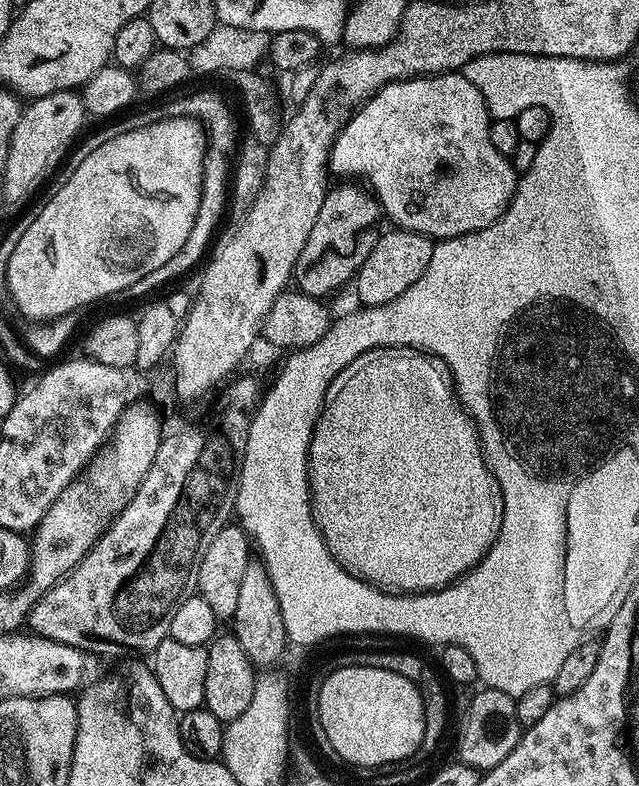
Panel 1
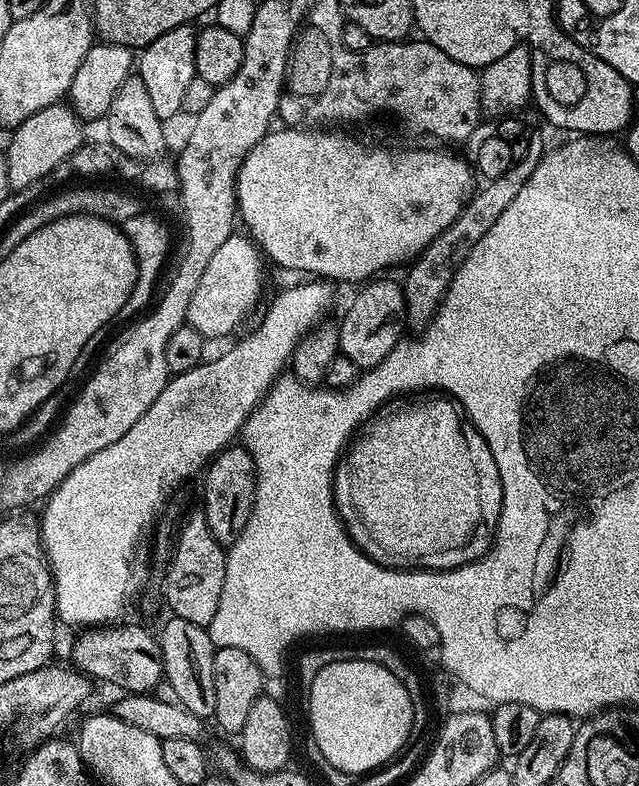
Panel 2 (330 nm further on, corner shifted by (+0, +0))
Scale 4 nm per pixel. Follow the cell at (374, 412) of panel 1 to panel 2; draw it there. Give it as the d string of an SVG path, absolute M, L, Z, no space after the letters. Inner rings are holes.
M428 394L425 400L408 398L405 404L397 408L389 407L371 417L353 435L346 451L341 455L336 465L336 475L332 478L332 498L336 502L336 512L348 532L348 537L355 542L357 548L363 550L371 560L378 562L384 568L399 568L401 570L427 570L429 572L446 572L449 568L460 568L474 560L488 555L494 543L494 524L484 513L484 488L480 485L480 468L472 457L472 448L468 445L468 436L464 433L466 417L459 404L444 394Z

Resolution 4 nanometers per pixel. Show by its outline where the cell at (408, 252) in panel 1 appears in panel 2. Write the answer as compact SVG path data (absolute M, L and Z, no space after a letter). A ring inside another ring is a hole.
M376 278L365 283L364 288L352 300L352 305L344 312L344 321L339 321L339 355L350 358L354 366L361 370L371 370L382 363L394 350L396 343L406 332L404 290L392 280Z

